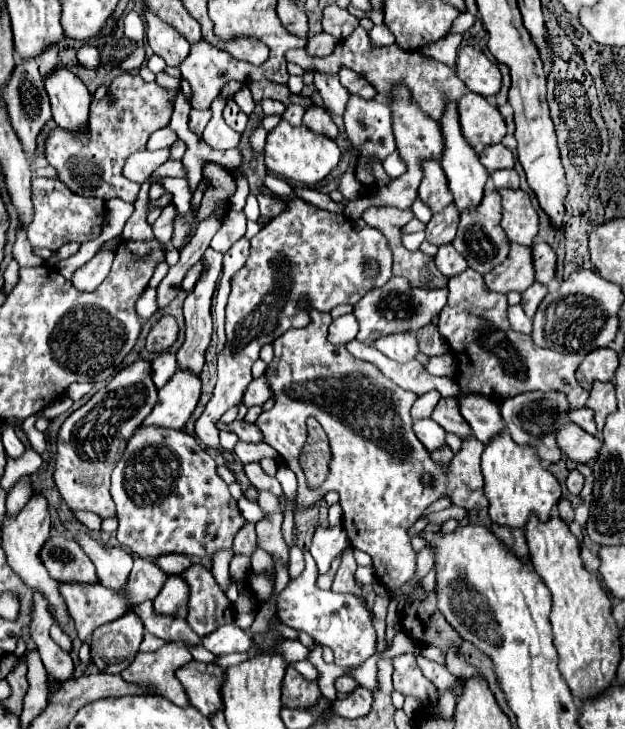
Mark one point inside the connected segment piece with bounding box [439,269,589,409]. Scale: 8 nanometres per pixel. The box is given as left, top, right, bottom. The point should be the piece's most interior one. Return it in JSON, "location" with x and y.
{"location":[495,361]}

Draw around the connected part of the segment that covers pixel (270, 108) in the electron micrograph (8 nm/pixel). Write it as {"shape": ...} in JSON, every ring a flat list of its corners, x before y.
{"shape":[[264,99,261,106,265,115,283,114,286,109,283,103,273,99]]}

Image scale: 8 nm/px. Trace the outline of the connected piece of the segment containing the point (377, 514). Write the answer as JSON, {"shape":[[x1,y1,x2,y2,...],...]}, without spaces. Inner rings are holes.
{"shape":[[313,311,307,327,289,329,273,341,274,358,263,377,273,393,275,407,259,415,257,427,263,431,265,443,277,449,283,463,297,475,299,491,295,505,307,507,318,503,329,491,337,491,351,547,369,553,377,579,389,589,399,591,415,573,417,553,411,547,407,529,422,517,433,501,449,497,454,505,466,510,488,507,481,477,481,453,485,445,471,435,463,439,449,469,435,463,411,429,413,421,409,411,417,395,397,387,383,377,375,365,355,359,343,345,331,345,327,341,329,323,329,313],[311,415,327,431,333,451,331,473,316,489,307,485,307,477,297,461,305,441,305,419],[423,473,433,475,435,481,431,489,421,483]]}

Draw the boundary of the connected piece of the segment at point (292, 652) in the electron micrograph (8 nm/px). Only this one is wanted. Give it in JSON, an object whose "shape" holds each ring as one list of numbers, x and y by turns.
{"shape":[[285,639,277,649,283,651,283,657,285,657,289,663,297,663,297,661,307,659,307,657,309,657,309,651,311,651,311,649,307,649,305,645,301,645,299,641,289,641,289,639]]}

